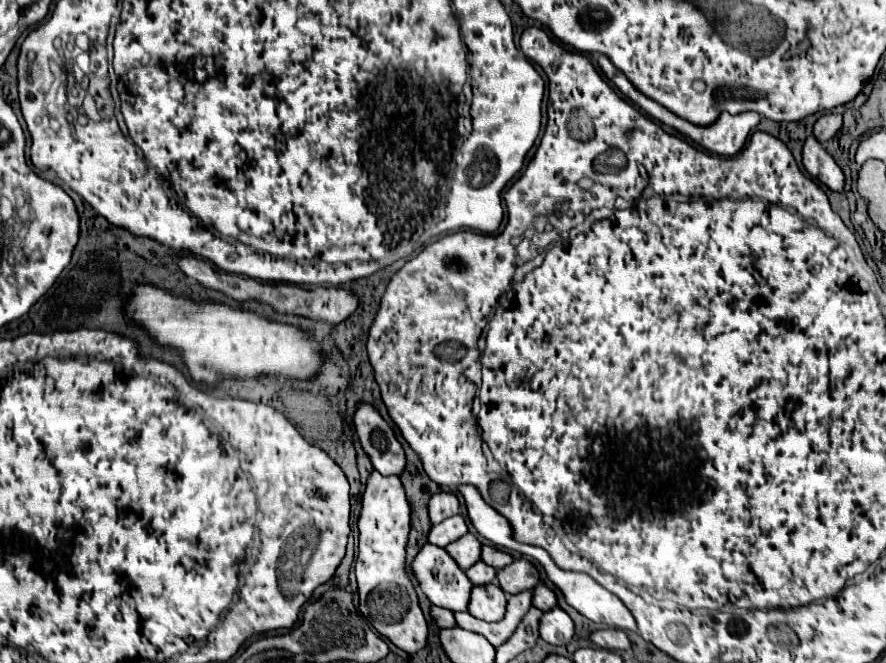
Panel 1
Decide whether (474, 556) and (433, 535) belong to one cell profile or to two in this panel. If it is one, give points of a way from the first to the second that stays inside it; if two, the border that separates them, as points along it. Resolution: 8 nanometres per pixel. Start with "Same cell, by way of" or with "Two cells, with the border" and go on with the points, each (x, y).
Two cells, with the border (443, 548), (450, 544), (450, 542), (455, 542), (458, 538), (468, 533)

